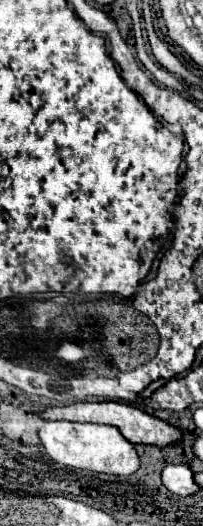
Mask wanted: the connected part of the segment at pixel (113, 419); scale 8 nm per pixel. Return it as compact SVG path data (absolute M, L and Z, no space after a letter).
M76 402L70 406L50 406L42 408L38 412L44 420L72 420L72 422L96 422L96 424L108 424L120 430L120 434L134 444L156 444L156 446L168 446L174 444L180 438L180 432L166 424L164 420L150 416L130 404L124 402Z

